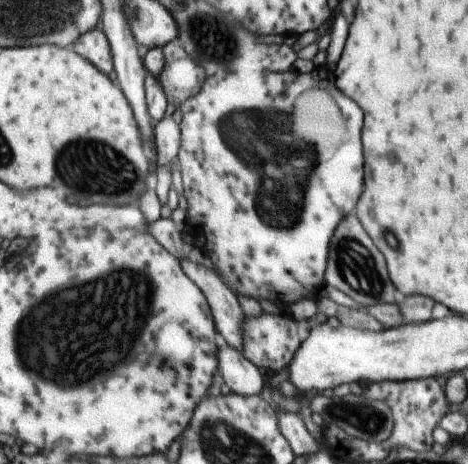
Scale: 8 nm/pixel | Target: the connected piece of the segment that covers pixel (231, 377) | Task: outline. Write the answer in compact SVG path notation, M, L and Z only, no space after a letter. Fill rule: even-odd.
M223 344L220 348L219 372L222 380L230 392L244 396L252 396L261 392L264 385L262 372L246 358L244 353L238 352L230 344Z

